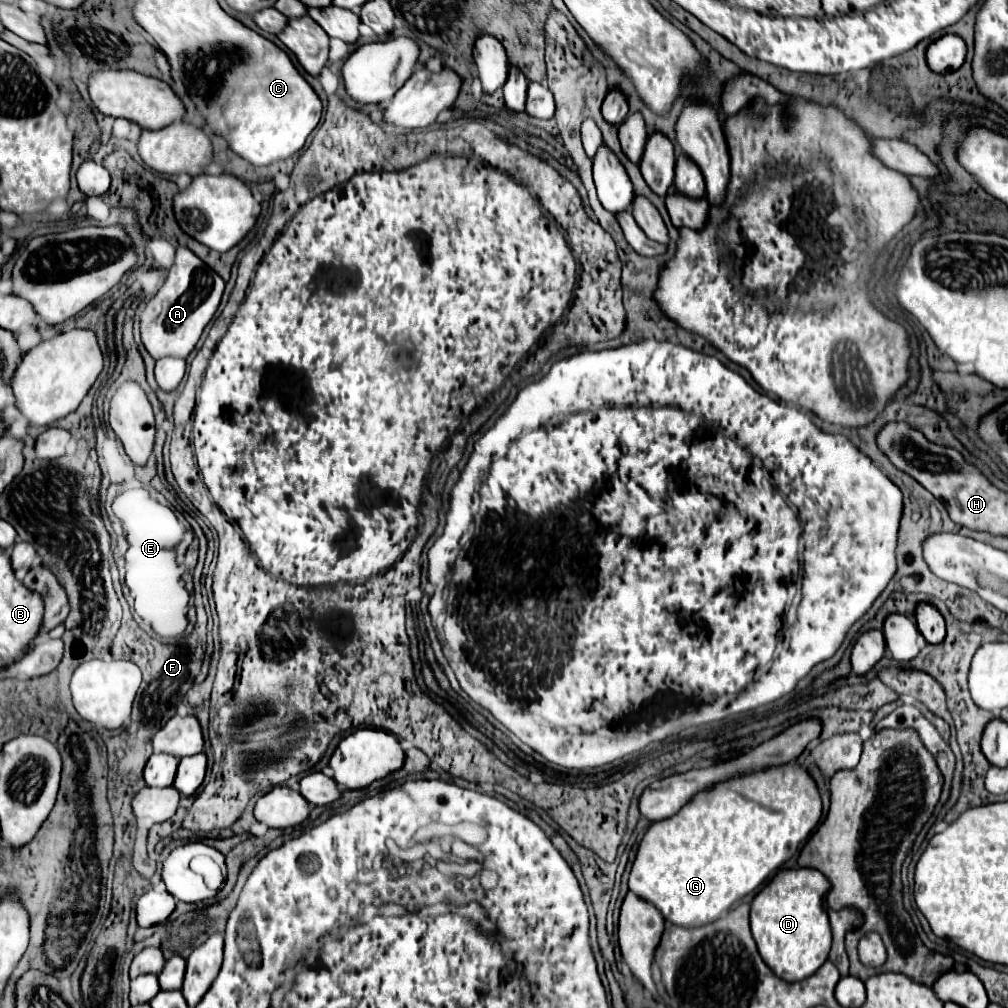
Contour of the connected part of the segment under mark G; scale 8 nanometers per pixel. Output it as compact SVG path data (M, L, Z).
M795 763L781 765L781 767L771 767L767 771L757 771L753 775L745 775L745 777L737 777L737 779L723 781L723 783L715 785L715 789L709 789L705 793L699 793L691 801L691 805L685 805L685 809L681 809L673 817L651 823L651 827L647 829L647 833L645 833L641 845L639 845L637 859L635 859L633 869L631 869L631 875L629 875L629 891L635 893L639 899L651 903L663 915L665 921L669 921L669 923L673 923L677 927L687 927L689 929L689 927L709 925L709 923L721 919L737 901L741 901L747 893L755 891L759 885L763 885L767 877L771 877L783 863L787 863L797 853L799 843L803 839L807 839L809 833L815 829L815 825L819 823L819 819L821 819L821 797L819 797L819 791L815 787L815 781L809 777L809 773L803 767L799 767Z

